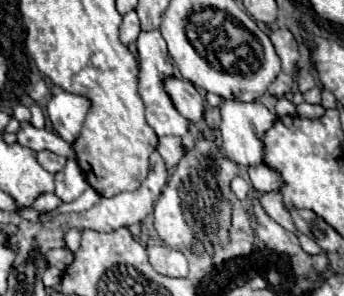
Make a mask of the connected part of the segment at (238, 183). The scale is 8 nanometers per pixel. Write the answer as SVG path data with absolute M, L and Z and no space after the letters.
M233 178L231 180L231 190L235 192L235 196L239 198L239 200L245 200L247 196L249 196L249 190L251 190L251 184L247 182L247 180L243 180L243 178Z

